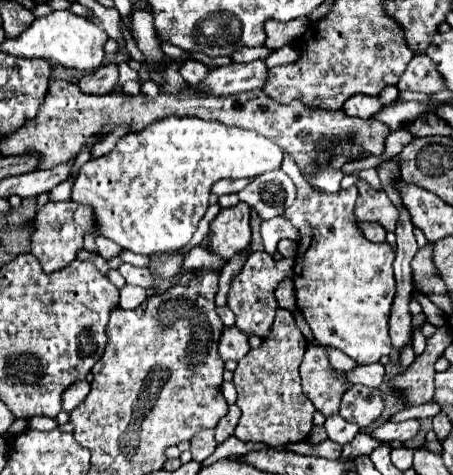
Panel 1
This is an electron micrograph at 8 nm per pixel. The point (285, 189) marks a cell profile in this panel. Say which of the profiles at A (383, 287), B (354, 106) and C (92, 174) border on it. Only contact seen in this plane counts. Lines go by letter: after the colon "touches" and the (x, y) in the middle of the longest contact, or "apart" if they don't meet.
A: touches (295, 188)
B: apart
C: touches (264, 172)

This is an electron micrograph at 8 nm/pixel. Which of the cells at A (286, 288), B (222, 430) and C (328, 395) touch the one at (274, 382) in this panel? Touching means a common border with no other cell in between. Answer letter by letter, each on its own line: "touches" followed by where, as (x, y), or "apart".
A: touches (286, 310)
B: touches (239, 417)
C: touches (301, 383)

